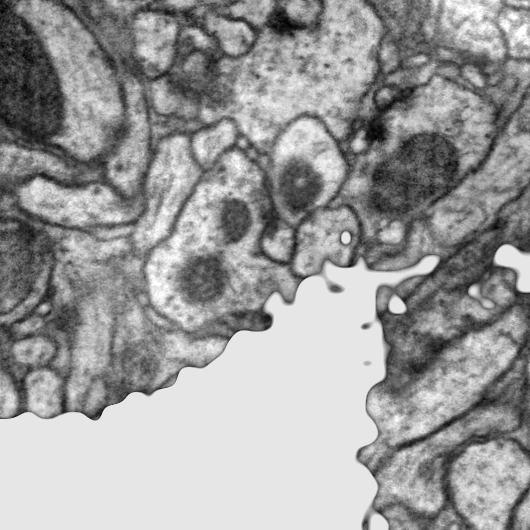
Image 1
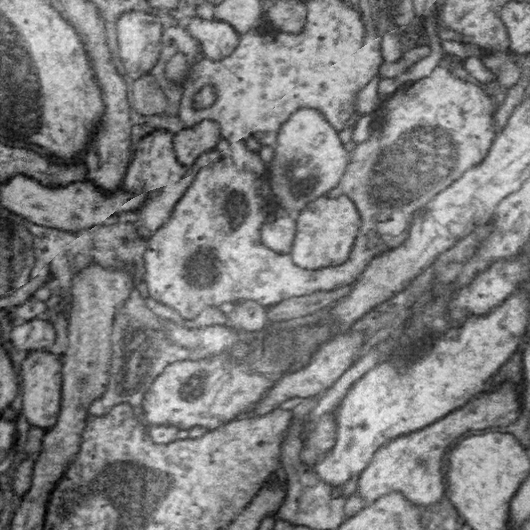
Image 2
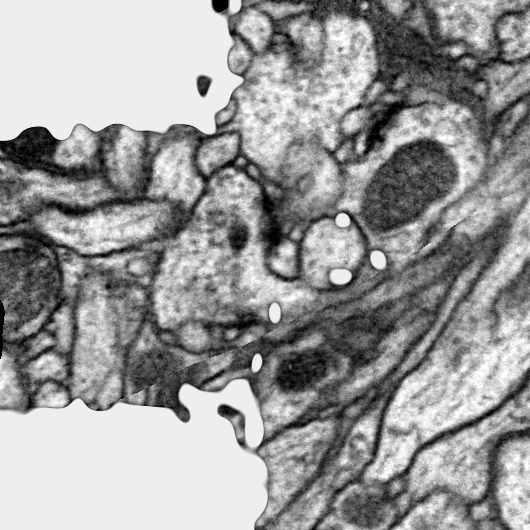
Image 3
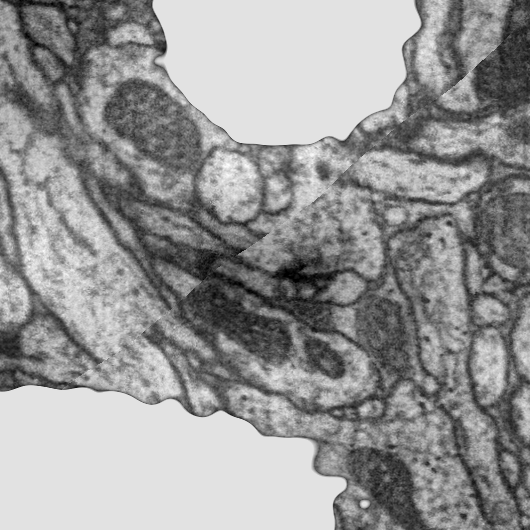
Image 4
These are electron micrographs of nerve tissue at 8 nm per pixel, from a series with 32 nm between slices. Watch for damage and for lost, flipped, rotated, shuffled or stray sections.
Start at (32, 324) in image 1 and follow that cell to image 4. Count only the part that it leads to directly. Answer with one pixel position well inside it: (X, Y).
(495, 284)

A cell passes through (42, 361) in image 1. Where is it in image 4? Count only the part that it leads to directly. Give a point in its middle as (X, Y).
(484, 309)

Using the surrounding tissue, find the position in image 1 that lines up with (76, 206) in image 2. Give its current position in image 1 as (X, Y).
(96, 207)

